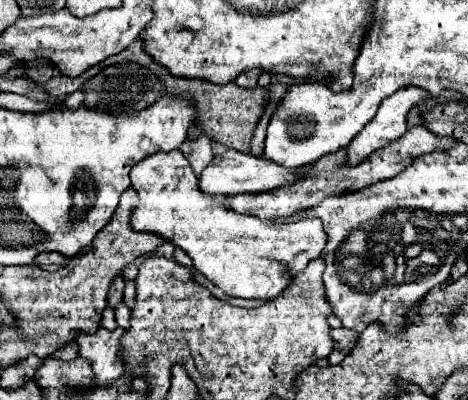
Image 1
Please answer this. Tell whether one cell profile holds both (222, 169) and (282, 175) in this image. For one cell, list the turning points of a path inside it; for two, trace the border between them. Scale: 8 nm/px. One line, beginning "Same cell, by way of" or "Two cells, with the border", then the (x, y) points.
Same cell, by way of (252, 172)

